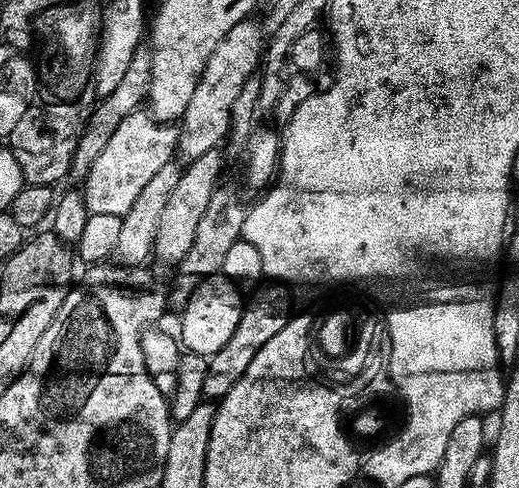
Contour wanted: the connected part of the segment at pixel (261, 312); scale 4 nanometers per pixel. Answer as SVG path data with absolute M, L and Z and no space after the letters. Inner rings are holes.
M266 282L253 289L251 296L254 297L245 301L236 322L236 330L230 335L228 342L224 342L220 350L209 353L206 361L208 374L204 374L202 391L207 401L217 402L224 394L228 394L228 390L232 390L232 386L240 382L244 370L248 370L248 365L251 364L252 358L256 358L256 353L262 349L264 342L270 341L290 321L290 292L291 289L281 282Z

